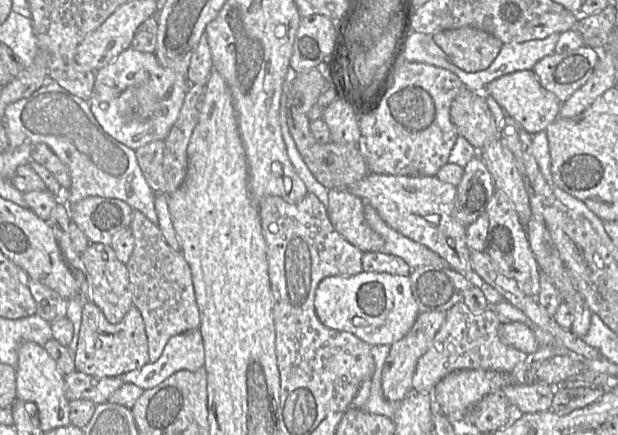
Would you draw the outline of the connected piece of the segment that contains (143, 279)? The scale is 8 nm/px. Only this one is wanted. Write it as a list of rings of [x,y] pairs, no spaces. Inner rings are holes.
[[[134,210],[130,229],[134,235],[134,249],[126,267],[129,281],[133,287],[133,306],[140,311],[144,320],[148,341],[149,363],[155,363],[160,358],[170,338],[200,327],[199,309],[189,264],[180,251],[174,251],[167,244],[158,225],[151,222],[140,211]]]

